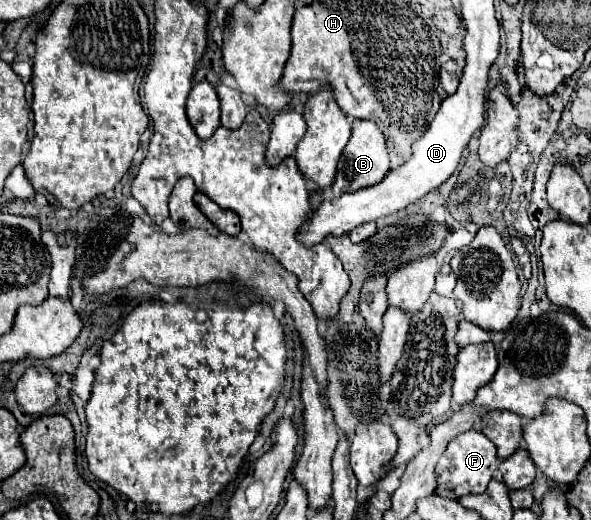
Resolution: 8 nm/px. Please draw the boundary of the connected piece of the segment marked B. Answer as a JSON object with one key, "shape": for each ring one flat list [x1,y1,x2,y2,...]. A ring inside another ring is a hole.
{"shape":[[353,121,353,135,345,147,345,153,339,161,335,183,331,185,333,197,339,197,347,191,357,191,363,187,371,187,379,183,389,173,389,155,387,155,387,139,379,133,379,127,371,121]]}

